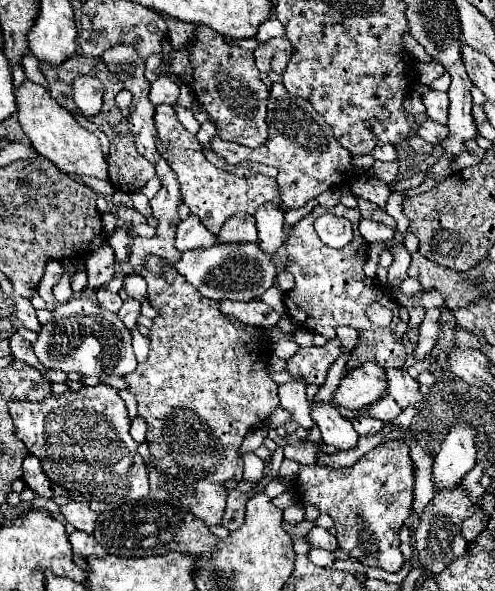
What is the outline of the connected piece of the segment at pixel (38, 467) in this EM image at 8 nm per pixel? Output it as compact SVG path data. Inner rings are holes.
M26 456L22 464L22 480L26 482L28 488L32 488L36 494L46 496L46 498L56 498L64 496L64 488L48 480L46 472L42 470L42 462L36 456Z

